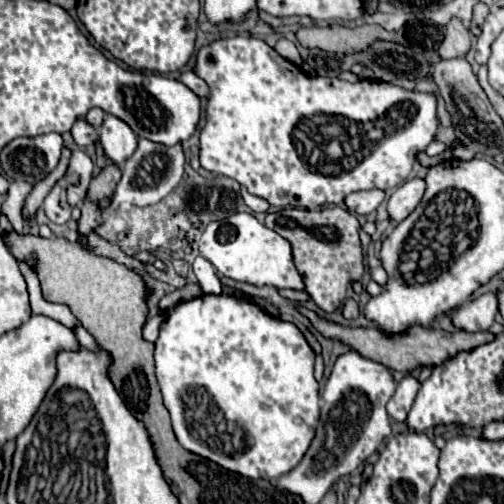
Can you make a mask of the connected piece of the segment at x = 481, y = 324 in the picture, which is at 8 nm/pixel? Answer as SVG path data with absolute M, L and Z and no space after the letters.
M482 294L480 298L466 302L452 314L452 324L464 332L488 330L498 312L498 300L494 294Z

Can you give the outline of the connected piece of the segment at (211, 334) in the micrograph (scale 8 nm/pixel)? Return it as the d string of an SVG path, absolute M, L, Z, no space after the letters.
M204 294L180 302L166 314L154 360L164 406L172 416L178 442L186 450L246 478L272 480L288 474L306 454L320 418L314 352L302 332L290 322L270 318L256 304L222 294Z

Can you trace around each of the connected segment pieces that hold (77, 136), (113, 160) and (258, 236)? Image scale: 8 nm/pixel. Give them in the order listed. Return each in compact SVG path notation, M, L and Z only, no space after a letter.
M78 118L74 122L70 134L72 134L72 138L74 138L74 142L78 146L88 146L88 144L92 144L92 142L98 140L98 132L94 128L90 128L90 124L86 124L84 118Z
M106 114L100 126L100 144L102 144L106 160L110 164L120 166L136 152L138 140L126 122L122 122L116 116Z
M238 212L222 222L210 222L200 238L200 254L214 264L214 268L232 280L248 282L254 286L274 286L304 290L302 276L294 266L290 242L266 228L248 212Z

